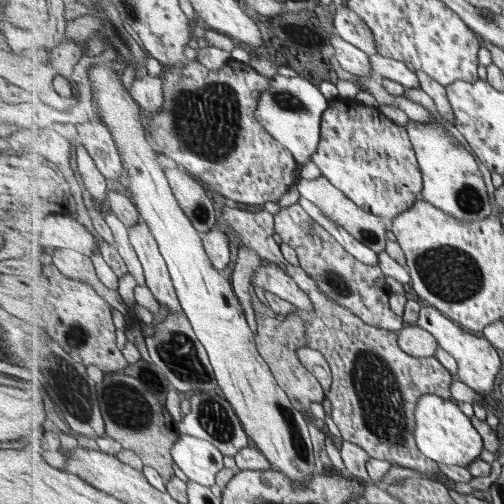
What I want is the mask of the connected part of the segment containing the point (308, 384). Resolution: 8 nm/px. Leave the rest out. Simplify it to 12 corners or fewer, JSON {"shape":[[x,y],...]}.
{"shape":[[305,319],[259,320],[257,348],[302,412],[323,402],[320,381],[301,363]]}

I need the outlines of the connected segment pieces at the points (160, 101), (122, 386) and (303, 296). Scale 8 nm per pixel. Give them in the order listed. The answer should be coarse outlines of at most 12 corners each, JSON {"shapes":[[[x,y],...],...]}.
{"shapes":[[[136,78],[129,92],[151,114],[165,107],[164,80]],[[133,370],[95,385],[106,436],[170,480],[181,435]],[[262,260],[252,283],[301,311],[313,301],[287,271]]]}

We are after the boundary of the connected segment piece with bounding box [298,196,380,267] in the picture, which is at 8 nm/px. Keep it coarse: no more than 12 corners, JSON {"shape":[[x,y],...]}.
{"shape":[[307,198],[299,203],[356,260],[380,264],[378,252],[357,240]]}

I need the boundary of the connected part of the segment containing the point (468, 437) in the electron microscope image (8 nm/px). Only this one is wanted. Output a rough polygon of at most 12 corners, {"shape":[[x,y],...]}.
{"shape":[[424,394],[417,446],[435,462],[469,466],[484,438],[455,400]]}

